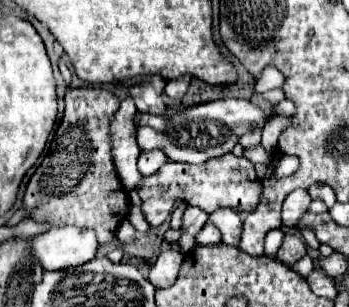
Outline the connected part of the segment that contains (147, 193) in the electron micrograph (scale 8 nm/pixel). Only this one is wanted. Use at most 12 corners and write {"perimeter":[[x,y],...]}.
{"perimeter":[[247,158],[167,162],[141,178],[141,210],[161,226],[177,200],[253,210],[263,186]]}

